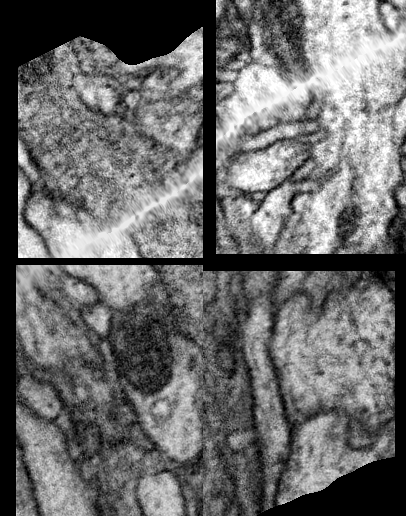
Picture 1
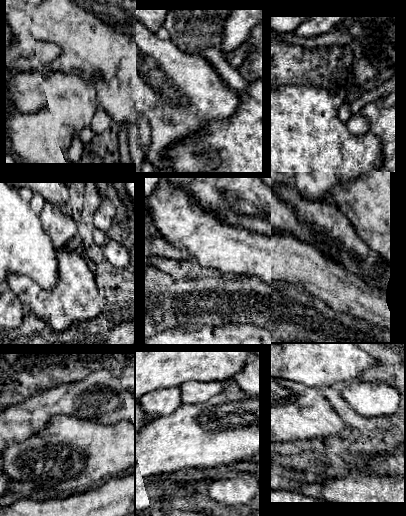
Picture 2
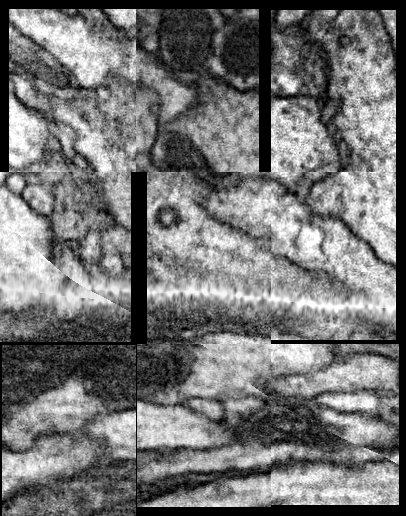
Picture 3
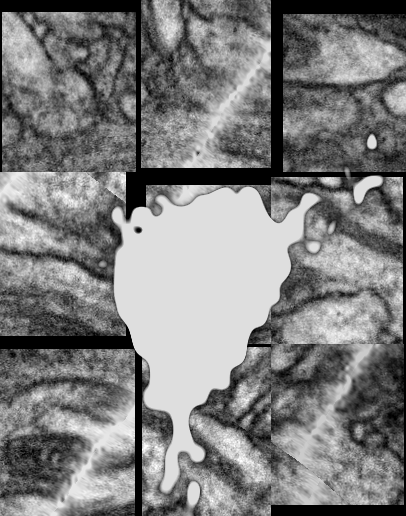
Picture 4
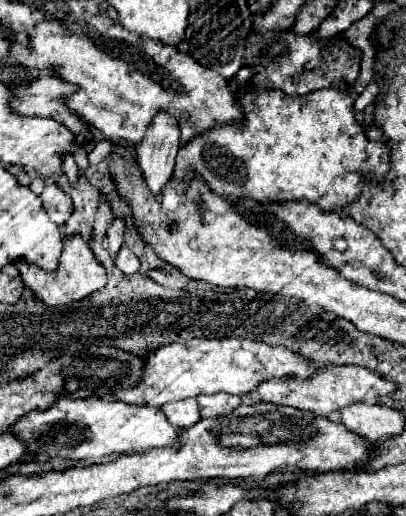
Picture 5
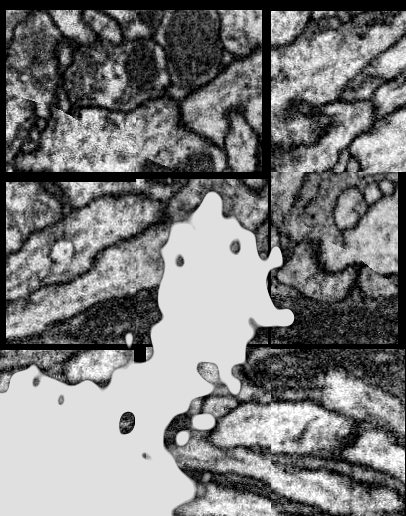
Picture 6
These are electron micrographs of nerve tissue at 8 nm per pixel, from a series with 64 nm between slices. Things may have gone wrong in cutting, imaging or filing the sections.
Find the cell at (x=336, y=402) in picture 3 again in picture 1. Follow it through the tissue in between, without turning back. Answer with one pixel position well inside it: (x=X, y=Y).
(x=160, y=498)

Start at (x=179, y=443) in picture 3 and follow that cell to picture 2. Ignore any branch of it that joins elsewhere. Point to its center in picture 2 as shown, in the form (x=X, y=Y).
(x=67, y=456)

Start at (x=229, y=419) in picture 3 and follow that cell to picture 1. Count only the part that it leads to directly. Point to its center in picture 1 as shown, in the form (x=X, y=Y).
(x=96, y=317)

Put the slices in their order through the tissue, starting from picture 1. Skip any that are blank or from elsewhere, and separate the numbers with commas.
1, 4, 2, 5, 6, 3

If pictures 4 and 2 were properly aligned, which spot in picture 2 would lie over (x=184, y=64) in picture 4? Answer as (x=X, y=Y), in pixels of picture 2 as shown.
(x=166, y=215)

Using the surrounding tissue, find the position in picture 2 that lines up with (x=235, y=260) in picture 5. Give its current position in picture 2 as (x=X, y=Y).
(x=242, y=246)

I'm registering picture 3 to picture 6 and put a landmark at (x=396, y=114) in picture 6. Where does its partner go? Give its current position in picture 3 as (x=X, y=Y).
(x=13, y=100)

